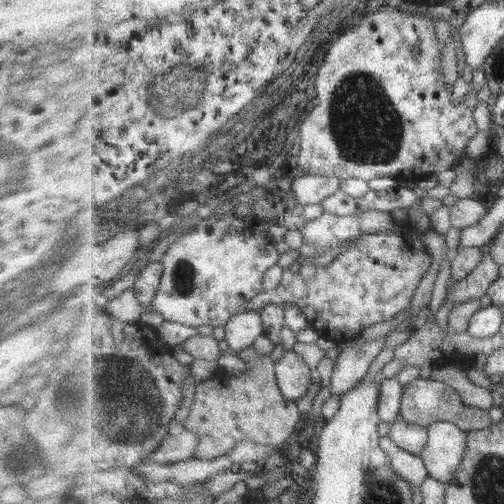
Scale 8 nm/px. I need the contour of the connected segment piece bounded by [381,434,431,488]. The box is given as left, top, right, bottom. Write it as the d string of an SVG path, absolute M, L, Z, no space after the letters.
M390 434L381 439L384 451L391 457L393 468L403 480L416 488L422 486L431 478L425 461L420 455L407 452L394 442Z

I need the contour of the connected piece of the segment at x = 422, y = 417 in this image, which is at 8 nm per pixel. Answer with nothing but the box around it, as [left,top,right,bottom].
[402,377,493,433]

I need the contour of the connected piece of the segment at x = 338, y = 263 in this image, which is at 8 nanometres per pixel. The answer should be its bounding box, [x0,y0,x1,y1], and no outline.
[248,213,433,345]

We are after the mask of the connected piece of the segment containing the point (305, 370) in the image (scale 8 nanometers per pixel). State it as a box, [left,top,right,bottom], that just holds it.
[276,350,317,402]

